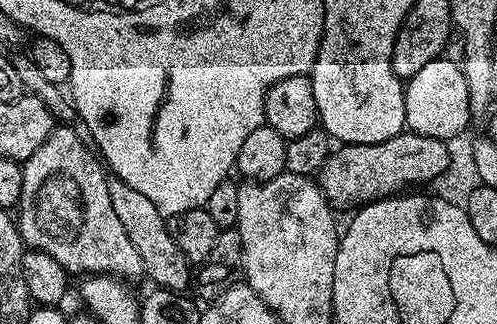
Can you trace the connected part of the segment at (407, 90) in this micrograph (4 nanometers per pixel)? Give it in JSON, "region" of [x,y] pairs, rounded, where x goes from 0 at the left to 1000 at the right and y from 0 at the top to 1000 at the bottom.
{"region":[[[901,173],[875,179],[841,235],[819,244],[813,272],[813,370],[831,414],[905,429],[944,398],[942,373],[952,373],[946,296],[940,284],[938,235],[928,207],[907,191]]]}

